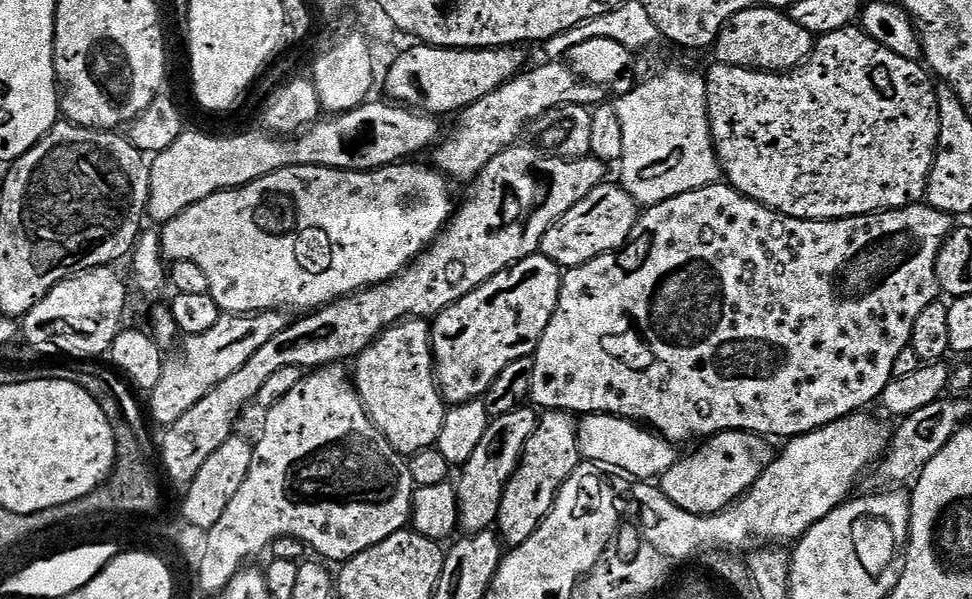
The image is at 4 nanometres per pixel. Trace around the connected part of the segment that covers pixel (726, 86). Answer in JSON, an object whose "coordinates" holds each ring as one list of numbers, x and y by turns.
{"coordinates":[[856,26,819,37,813,43,809,56,791,72,758,72,755,68,735,68,719,62,713,65,706,72,712,143,716,145,716,157,720,159,723,179,744,196,765,204,776,212,803,220,844,220,848,216,871,216,873,212,909,208,911,204,919,204,925,199,928,175,932,169,932,159,936,157,938,142,937,85,927,67,914,60,898,58,894,50,886,50,886,46,874,42,874,38,870,38]]}

